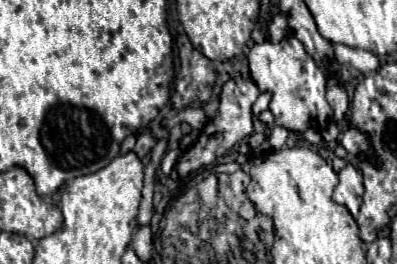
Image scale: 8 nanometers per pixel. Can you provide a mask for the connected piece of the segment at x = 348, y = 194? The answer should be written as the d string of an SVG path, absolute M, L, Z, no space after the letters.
M347 163L347 167L339 171L339 185L335 187L333 199L339 205L345 205L351 211L351 215L357 215L361 207L361 195L363 195L361 171L355 165Z

